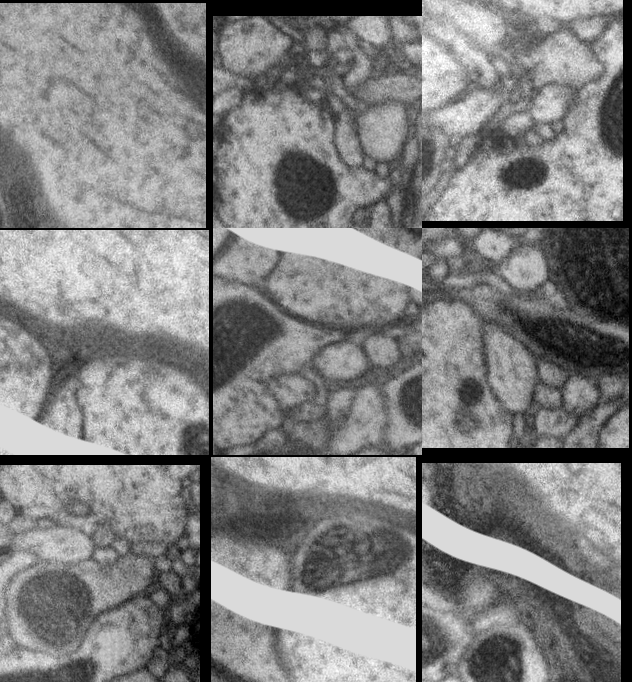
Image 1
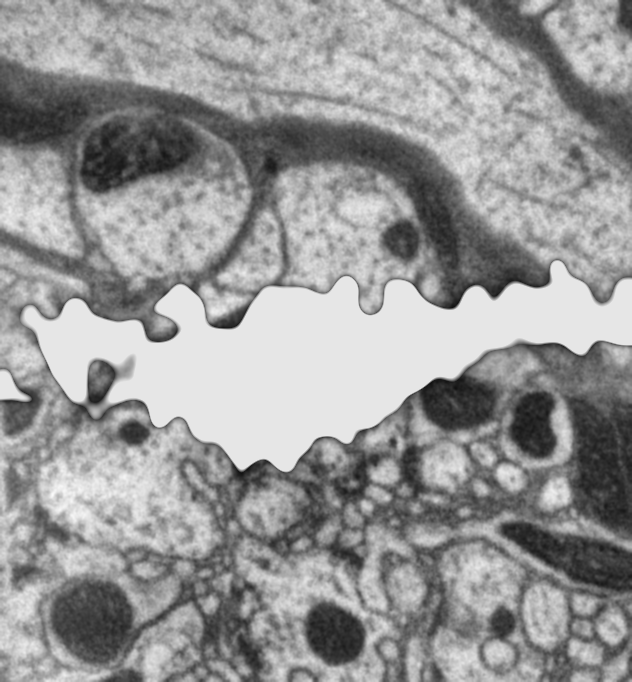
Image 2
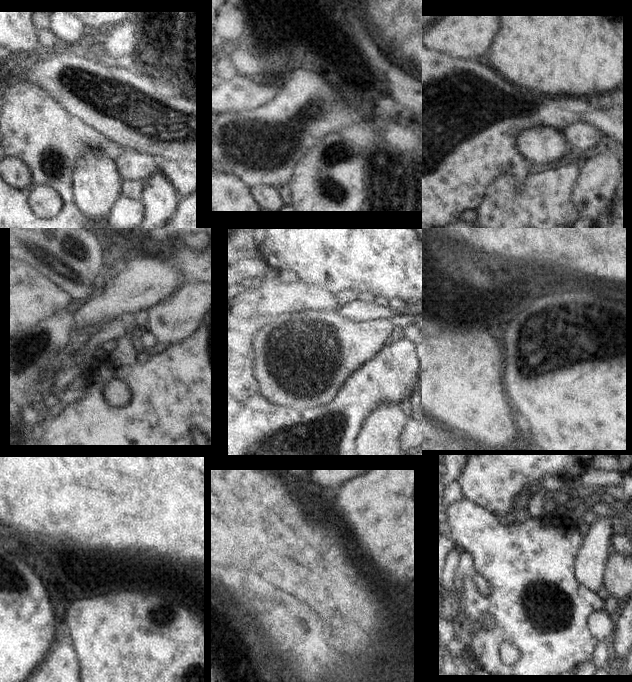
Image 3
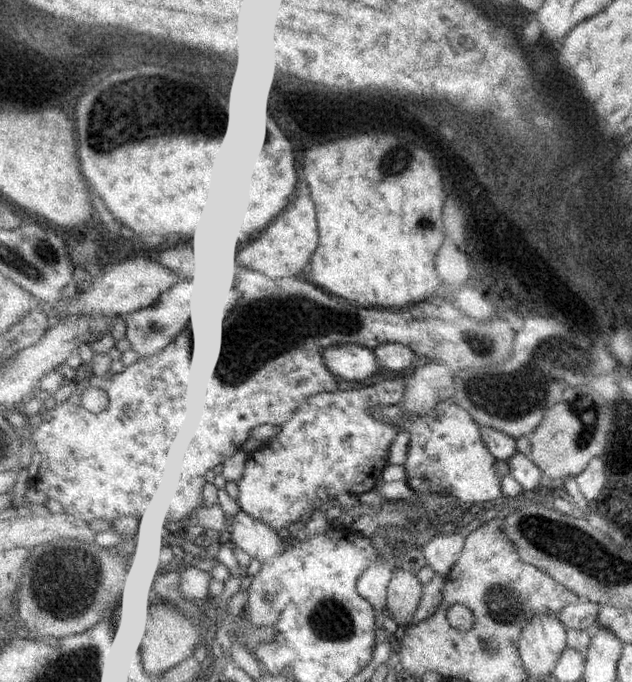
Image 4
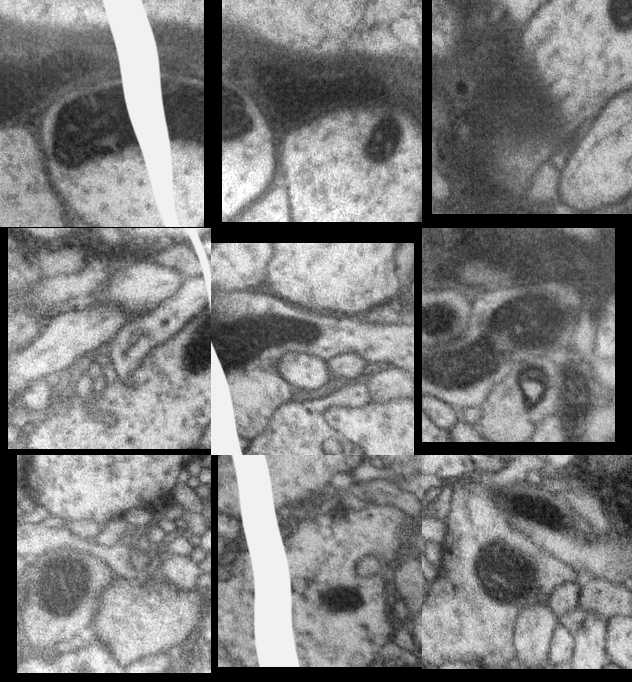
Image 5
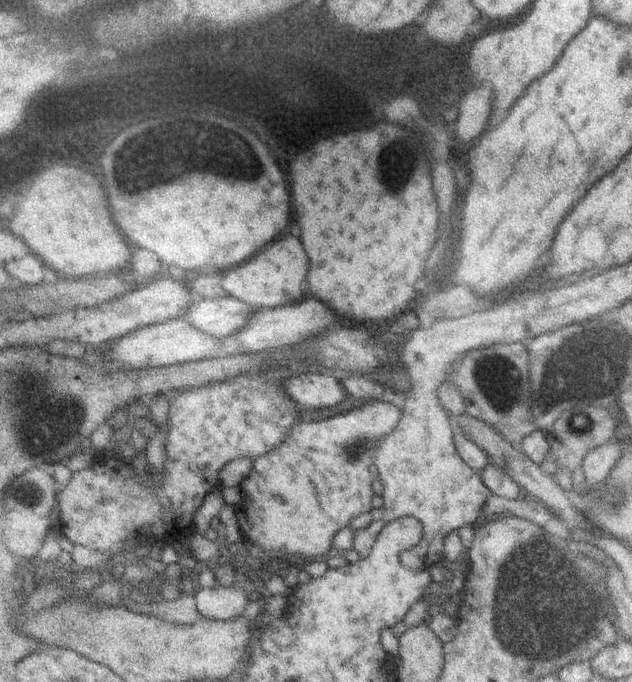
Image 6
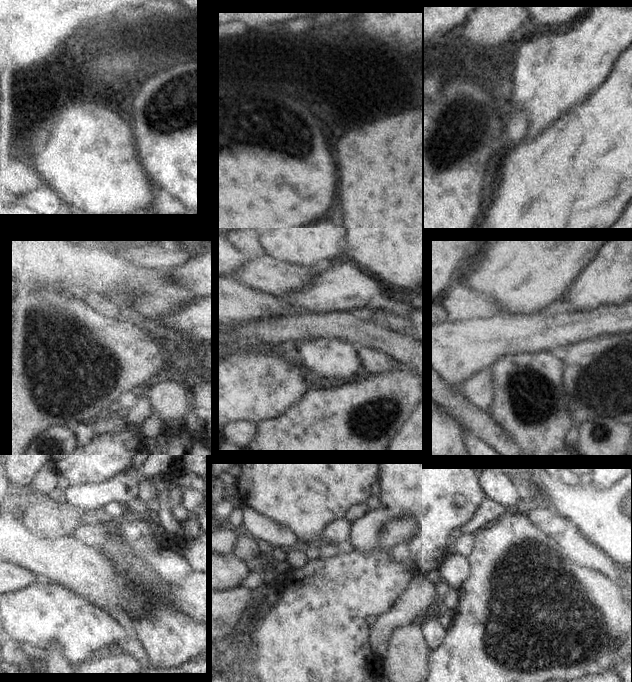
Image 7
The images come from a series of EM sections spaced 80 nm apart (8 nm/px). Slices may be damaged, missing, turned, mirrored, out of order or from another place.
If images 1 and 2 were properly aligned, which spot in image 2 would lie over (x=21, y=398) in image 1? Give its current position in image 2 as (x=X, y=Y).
(x=217, y=214)

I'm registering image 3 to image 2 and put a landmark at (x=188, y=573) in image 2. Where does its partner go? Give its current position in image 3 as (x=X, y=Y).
(x=401, y=314)

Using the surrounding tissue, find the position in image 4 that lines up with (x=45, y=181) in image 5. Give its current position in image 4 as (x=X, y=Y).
(x=80, y=167)

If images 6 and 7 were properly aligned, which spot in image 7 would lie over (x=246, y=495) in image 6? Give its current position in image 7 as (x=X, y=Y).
(x=250, y=470)

